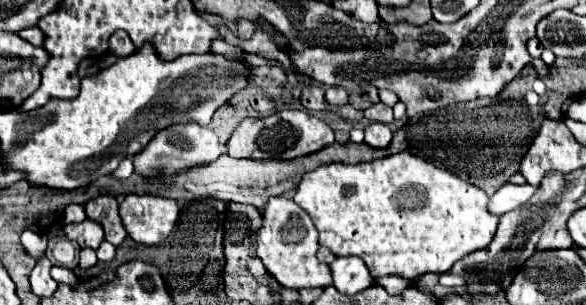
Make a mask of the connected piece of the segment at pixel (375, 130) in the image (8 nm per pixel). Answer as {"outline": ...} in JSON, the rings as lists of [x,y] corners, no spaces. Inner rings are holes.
{"outline":[[[374,122],[370,126],[366,126],[366,144],[372,146],[372,148],[386,148],[392,140],[392,132],[386,124],[380,124],[380,122]]]}

